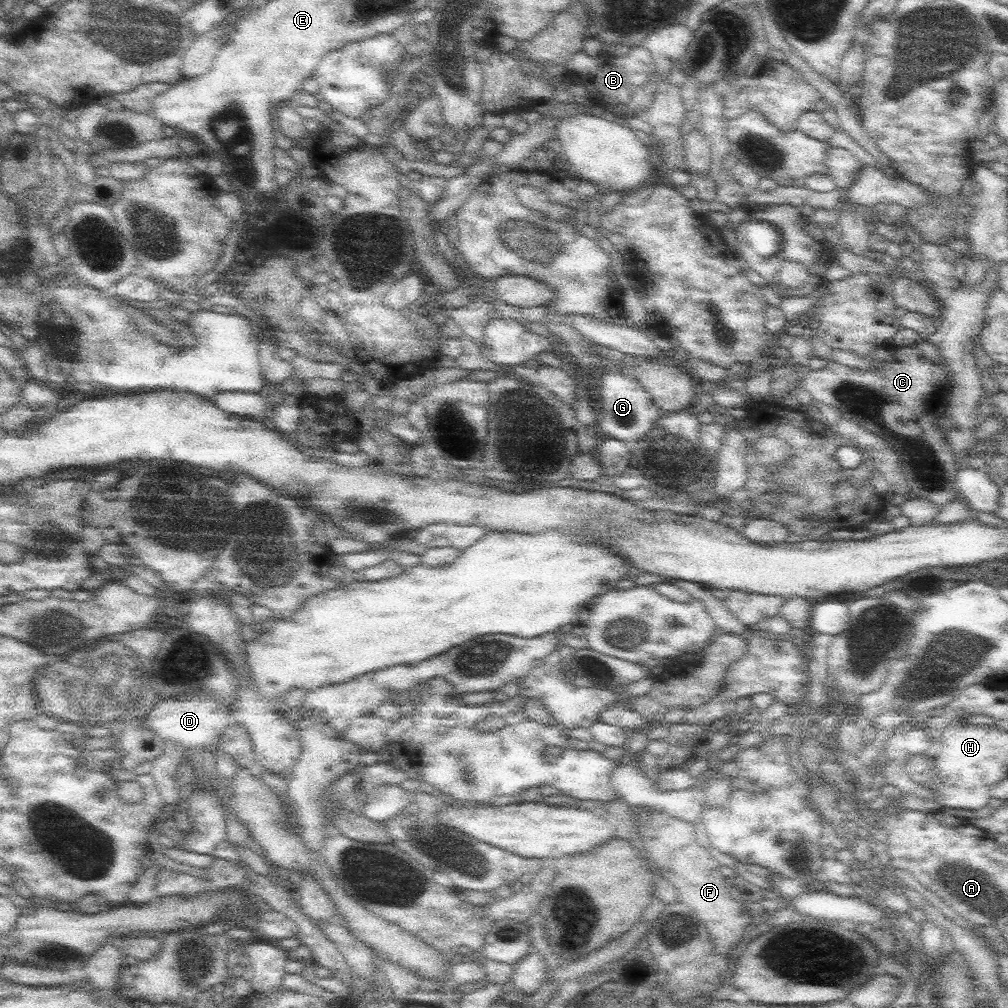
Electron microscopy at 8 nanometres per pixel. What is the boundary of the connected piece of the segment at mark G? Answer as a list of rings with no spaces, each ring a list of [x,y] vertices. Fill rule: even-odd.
[[[602,374],[598,376],[602,389],[602,408],[599,411],[597,430],[600,435],[624,440],[630,448],[650,432],[663,415],[652,395],[635,377],[625,374]]]

